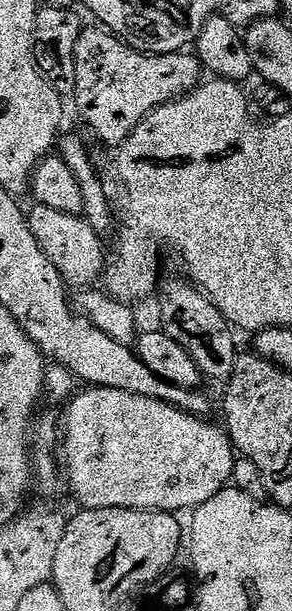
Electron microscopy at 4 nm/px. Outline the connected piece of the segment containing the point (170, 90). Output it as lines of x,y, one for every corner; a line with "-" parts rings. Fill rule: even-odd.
101,26
83,27
80,42
76,42
76,90
72,97
78,103
82,120
106,144
120,146
136,130
136,126
155,108
177,100
178,97
194,91
204,76
204,69
198,63
197,55
189,51
169,52
163,56
135,52
113,32

